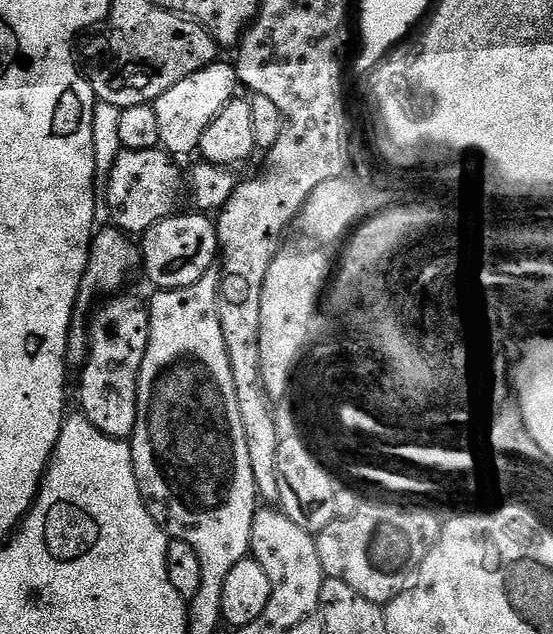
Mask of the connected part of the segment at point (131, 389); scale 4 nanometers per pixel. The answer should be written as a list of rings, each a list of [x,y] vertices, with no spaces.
[[[116,294],[95,309],[96,317],[88,333],[88,354],[80,372],[80,408],[79,411],[102,434],[115,440],[127,441],[136,425],[136,399],[138,398],[138,374],[142,358],[146,358],[148,345],[148,308],[136,296]]]

